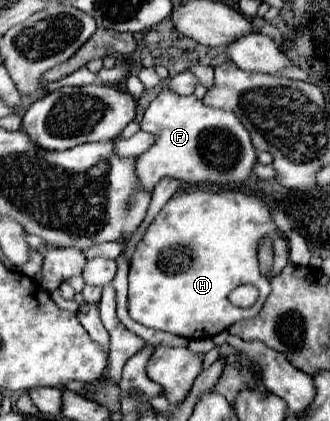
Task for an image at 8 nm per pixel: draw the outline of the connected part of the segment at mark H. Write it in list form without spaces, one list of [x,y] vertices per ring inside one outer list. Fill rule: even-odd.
[[[199,188],[171,198],[149,224],[133,252],[129,268],[129,316],[147,328],[183,338],[209,338],[227,330],[237,320],[253,318],[271,292],[271,276],[261,274],[257,260],[257,248],[263,238],[273,242],[271,276],[275,276],[287,266],[289,248],[261,198],[235,190],[213,194]],[[241,284],[253,284],[259,290],[259,298],[251,308],[233,306],[231,310],[227,296]]]

